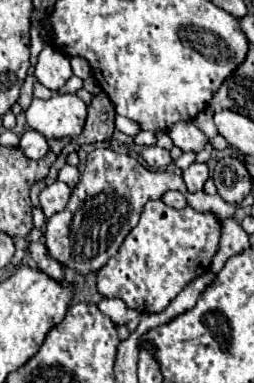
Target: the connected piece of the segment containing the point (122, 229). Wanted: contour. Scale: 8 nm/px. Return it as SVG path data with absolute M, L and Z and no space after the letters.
M111 149L91 151L85 169L81 173L81 181L71 193L69 205L65 207L63 213L55 213L47 221L45 245L49 255L61 265L79 269L81 273L99 271L109 261L109 257L119 251L131 227L137 225L145 203L151 199L159 199L165 191L171 189L181 191L193 209L203 213L213 213L219 221L223 221L229 215L235 215L237 211L237 205L225 203L219 195L189 193L185 189L185 181L175 173L147 171L133 157L115 153Z

